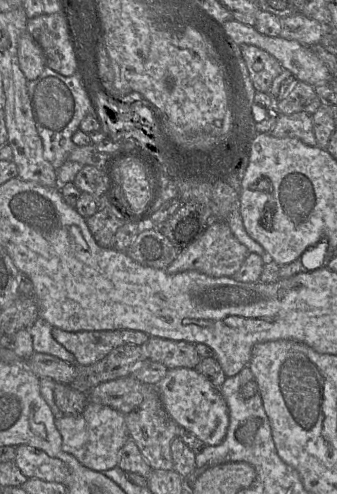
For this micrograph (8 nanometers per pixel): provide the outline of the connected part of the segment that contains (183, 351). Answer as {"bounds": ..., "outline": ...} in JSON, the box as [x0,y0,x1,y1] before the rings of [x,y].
{"bounds":[141,337,202,369],"outline":[[[150,337],[141,347],[149,360],[160,362],[168,369],[194,369],[202,359],[196,345],[186,341]]]}

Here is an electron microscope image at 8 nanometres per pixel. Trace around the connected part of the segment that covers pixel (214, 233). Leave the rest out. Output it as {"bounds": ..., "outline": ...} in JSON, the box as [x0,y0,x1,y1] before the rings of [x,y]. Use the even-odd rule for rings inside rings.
{"bounds":[167,221,249,277],"outline":[[[226,221],[212,222],[202,235],[180,250],[176,259],[167,267],[168,274],[195,270],[210,277],[232,277],[242,266],[249,250],[233,235]]]}

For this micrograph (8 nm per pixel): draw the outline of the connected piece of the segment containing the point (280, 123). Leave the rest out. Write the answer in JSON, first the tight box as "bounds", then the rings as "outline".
{"bounds":[269,112,317,146],"outline":[[[307,112],[280,114],[269,134],[278,138],[296,137],[308,146],[317,146],[312,124],[312,114]]]}

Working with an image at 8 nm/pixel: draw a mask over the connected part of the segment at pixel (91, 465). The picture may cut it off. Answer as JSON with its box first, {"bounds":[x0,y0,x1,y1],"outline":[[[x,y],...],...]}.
{"bounds":[55,401,129,473],"outline":[[[88,401],[79,416],[58,415],[55,425],[62,437],[63,451],[73,455],[85,467],[102,473],[118,466],[121,450],[129,439],[125,415],[92,401]]]}

